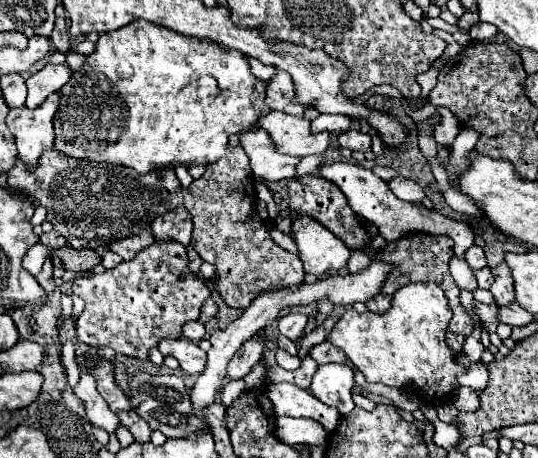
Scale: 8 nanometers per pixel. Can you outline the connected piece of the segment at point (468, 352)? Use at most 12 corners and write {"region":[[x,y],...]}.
{"region":[[472,337],[464,341],[458,363],[464,371],[480,361],[484,345]]}

